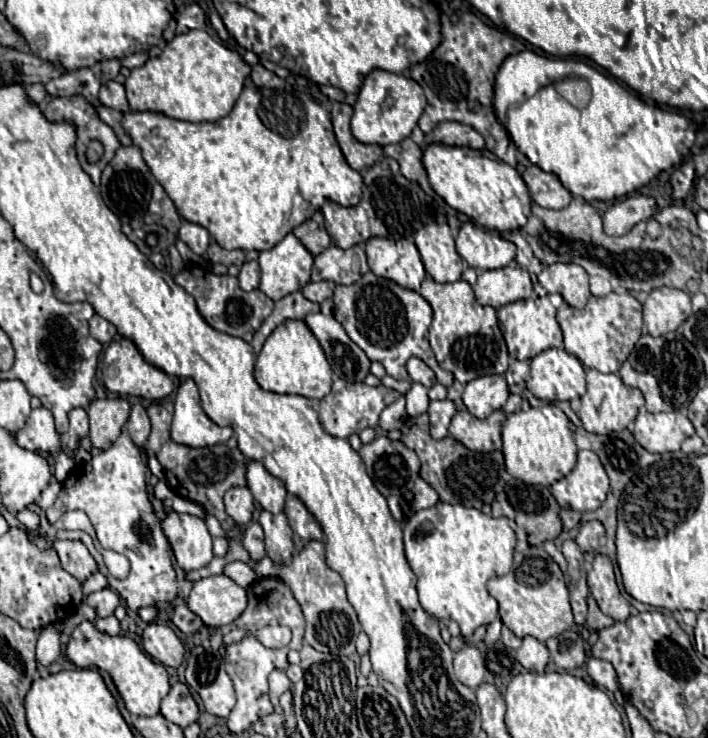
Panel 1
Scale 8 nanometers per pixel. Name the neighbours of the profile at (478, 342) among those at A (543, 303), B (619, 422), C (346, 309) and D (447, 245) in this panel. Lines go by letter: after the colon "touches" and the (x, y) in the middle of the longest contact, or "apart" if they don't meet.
A: touches (502, 334)
B: apart
C: touches (428, 338)
D: touches (442, 282)

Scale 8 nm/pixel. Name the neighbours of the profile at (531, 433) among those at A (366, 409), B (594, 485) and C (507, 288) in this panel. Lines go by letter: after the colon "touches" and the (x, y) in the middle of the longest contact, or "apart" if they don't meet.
A: apart
B: touches (567, 473)
C: apart

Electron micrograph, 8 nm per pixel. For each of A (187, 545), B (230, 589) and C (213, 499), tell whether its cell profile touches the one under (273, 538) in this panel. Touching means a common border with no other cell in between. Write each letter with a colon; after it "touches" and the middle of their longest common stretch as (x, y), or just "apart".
A: apart
B: apart
C: apart

